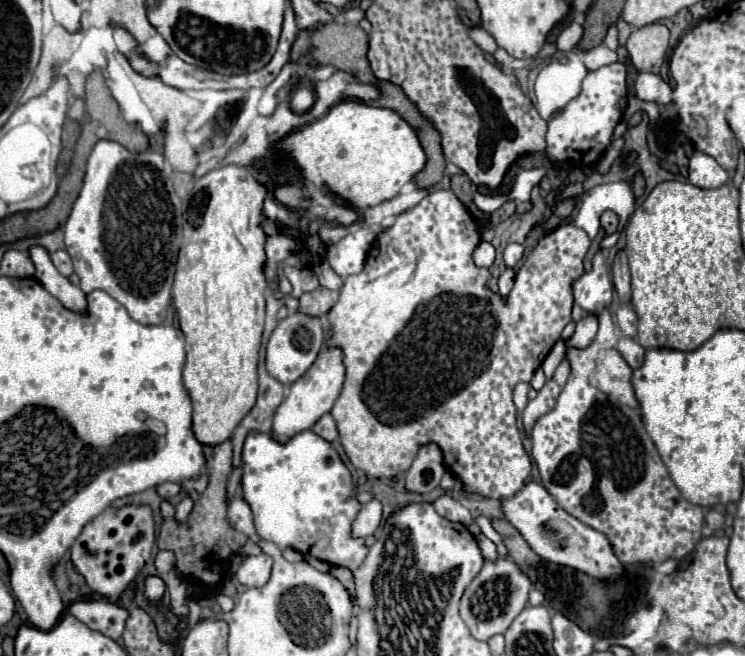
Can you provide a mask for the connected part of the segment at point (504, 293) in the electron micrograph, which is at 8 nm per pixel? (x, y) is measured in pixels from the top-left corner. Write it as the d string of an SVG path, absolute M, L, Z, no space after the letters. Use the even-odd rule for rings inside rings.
M506 270L500 274L500 280L498 280L498 286L500 286L500 296L502 298L508 298L510 290L512 290L512 282L514 282L514 270Z

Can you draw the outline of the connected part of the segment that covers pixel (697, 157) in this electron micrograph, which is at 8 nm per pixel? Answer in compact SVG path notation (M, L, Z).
M694 152L690 158L690 184L698 188L718 188L726 184L728 172L708 154Z

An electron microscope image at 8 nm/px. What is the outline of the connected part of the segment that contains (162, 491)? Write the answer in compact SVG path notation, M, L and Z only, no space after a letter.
M164 482L164 484L158 486L158 494L160 494L164 500L168 500L168 498L172 498L172 496L178 496L178 494L180 494L180 484L176 484L176 482Z

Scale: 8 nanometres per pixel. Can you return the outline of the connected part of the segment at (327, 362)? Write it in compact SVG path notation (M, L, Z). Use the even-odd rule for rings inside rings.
M324 348L316 358L316 362L312 364L312 368L308 368L308 372L290 386L288 398L276 408L276 414L272 418L272 432L270 432L272 438L276 438L276 442L288 442L288 438L304 430L310 430L316 424L316 418L330 412L342 390L342 382L344 382L344 366L342 366L340 350Z

